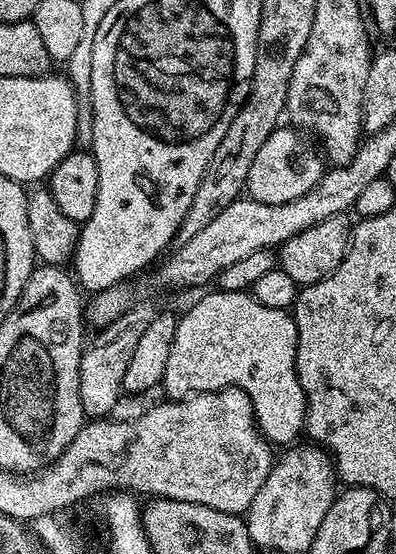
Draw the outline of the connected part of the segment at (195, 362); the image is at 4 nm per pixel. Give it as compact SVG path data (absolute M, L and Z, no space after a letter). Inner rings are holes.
M249 291L212 292L177 317L171 355L167 355L165 397L182 401L194 393L241 389L251 401L261 436L273 447L292 446L305 425L305 393L297 375L297 328L292 312L263 307Z

